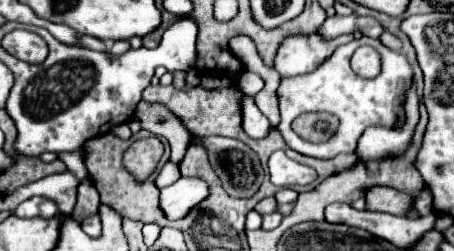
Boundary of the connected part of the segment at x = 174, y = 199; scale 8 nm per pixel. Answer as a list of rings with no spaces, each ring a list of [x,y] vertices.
[[[179,178],[175,184],[161,190],[161,208],[167,218],[185,218],[193,206],[209,196],[209,186],[201,178]]]

